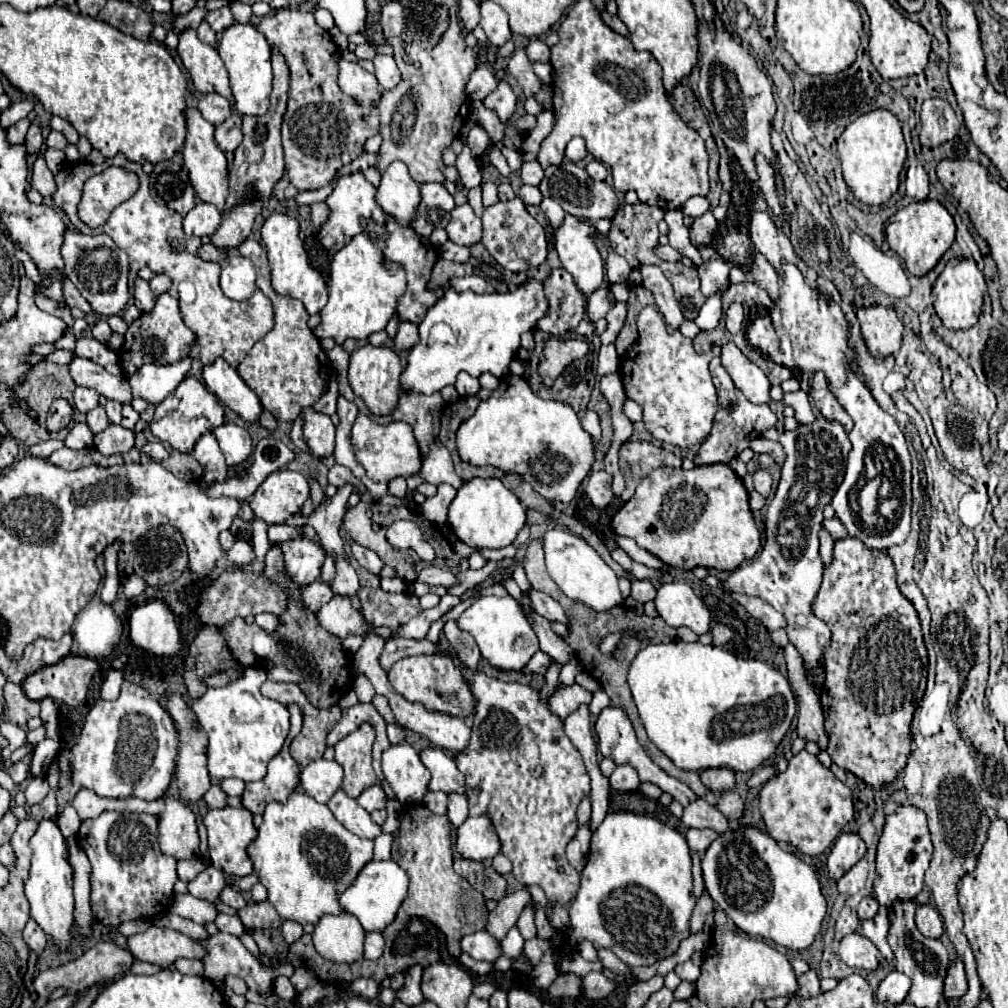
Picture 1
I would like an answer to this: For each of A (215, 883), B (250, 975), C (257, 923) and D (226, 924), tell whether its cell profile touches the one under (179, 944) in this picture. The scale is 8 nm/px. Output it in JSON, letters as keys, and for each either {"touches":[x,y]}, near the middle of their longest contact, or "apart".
{"A":"apart","B":{"touches":[205,948]},"C":"apart","D":"apart"}

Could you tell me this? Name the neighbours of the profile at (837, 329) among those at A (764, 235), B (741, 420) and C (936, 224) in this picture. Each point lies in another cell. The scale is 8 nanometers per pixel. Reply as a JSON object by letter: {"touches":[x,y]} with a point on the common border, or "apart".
{"A":{"touches":[800,271]},"B":"apart","C":"apart"}

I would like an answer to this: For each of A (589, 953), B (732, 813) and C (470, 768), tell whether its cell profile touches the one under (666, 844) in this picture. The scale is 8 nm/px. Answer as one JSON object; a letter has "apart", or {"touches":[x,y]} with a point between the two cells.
{"A":{"touches":[589,940]},"B":"apart","C":{"touches":[578,887]}}

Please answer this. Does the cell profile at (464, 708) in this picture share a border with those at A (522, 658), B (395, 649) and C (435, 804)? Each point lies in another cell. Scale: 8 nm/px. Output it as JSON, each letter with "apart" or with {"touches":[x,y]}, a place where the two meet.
{"A":"apart","B":{"touches":[419,655]},"C":"apart"}

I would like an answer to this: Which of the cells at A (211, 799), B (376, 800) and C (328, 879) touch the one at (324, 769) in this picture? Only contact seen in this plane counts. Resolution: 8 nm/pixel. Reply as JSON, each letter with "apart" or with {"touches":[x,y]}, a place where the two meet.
{"A":"apart","B":"apart","C":{"touches":[315,799]}}

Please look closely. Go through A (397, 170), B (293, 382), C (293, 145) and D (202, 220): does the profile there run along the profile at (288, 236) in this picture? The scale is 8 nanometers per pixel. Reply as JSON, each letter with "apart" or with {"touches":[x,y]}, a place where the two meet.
{"A":"apart","B":{"touches":[274,288]},"C":"apart","D":"apart"}

